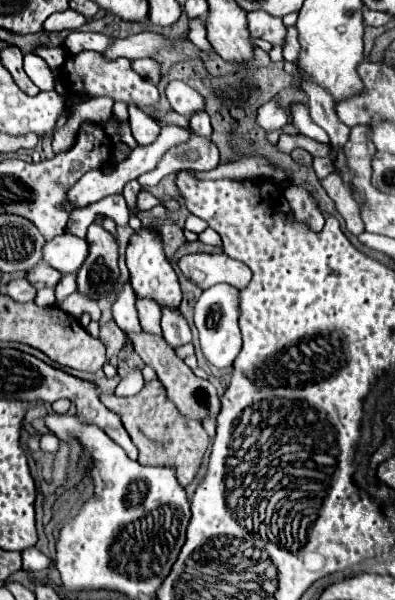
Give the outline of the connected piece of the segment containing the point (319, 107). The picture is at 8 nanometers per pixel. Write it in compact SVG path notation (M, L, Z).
M307 80L307 84L303 84L303 90L309 96L309 114L311 114L313 122L329 134L333 148L343 148L349 138L349 126L345 126L337 118L335 104L333 104L329 92L319 88L317 84L309 84L309 80Z

